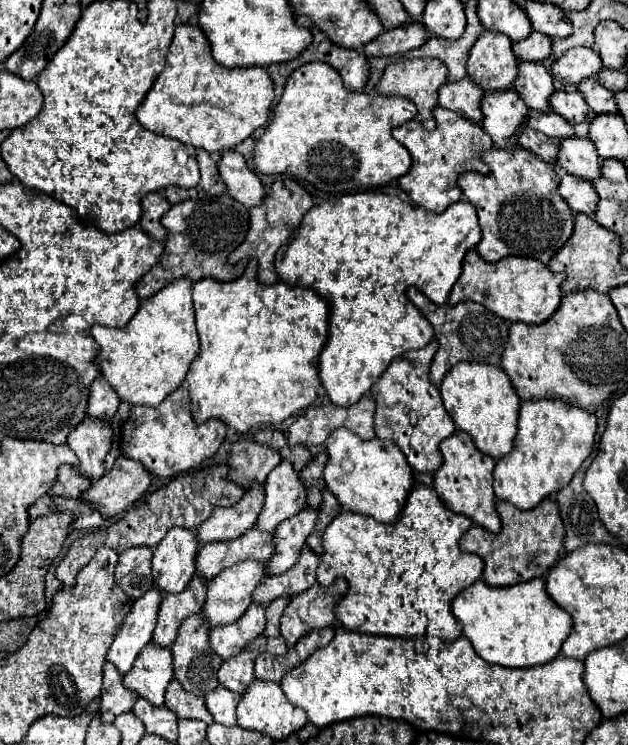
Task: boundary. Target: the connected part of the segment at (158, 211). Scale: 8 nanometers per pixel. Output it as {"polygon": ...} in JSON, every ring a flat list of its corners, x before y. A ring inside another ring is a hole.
{"polygon":[[152,192,152,194,146,194,142,198,140,228,144,228,144,232,150,234,152,238,156,238,158,242,162,242,164,236,166,236,166,230,160,224,160,218,168,208,170,208,170,204,164,198,164,194,160,194,160,192]]}

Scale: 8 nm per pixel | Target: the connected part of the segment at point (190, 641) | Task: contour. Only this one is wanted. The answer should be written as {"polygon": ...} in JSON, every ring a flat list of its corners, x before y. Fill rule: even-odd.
{"polygon":[[200,614,186,618,184,624,178,630,178,638,172,644,172,656,174,656,174,678,182,684,182,688,190,694,196,696,206,696,208,692,212,692,218,686,216,680,216,672,222,664,222,658,218,658,212,648,208,646,208,626,204,622,204,618]]}

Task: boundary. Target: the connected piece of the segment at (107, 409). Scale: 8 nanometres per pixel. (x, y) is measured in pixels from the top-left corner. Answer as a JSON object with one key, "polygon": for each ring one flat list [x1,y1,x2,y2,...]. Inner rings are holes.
{"polygon":[[98,376,90,386,86,414,94,416,94,418,110,420,114,416,114,412,118,410,118,404,120,404,120,398,112,390,112,386,108,386,108,382,102,376]]}

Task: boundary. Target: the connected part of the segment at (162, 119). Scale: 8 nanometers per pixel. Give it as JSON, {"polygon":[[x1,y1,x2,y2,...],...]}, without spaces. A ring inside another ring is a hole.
{"polygon":[[198,26,176,28,166,66,136,110,142,128,176,138,186,146,222,152,238,146,256,128,266,126,274,102,274,84,266,68,222,68,210,54,208,40]]}

